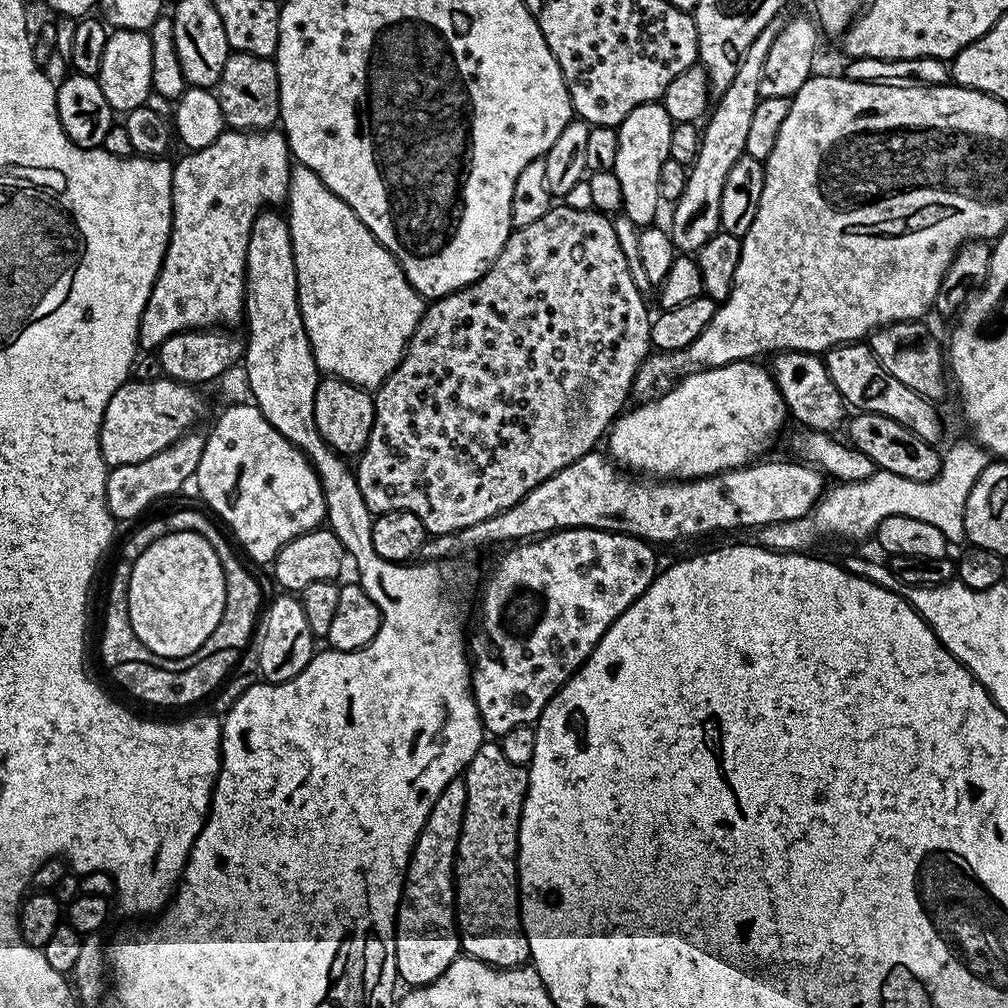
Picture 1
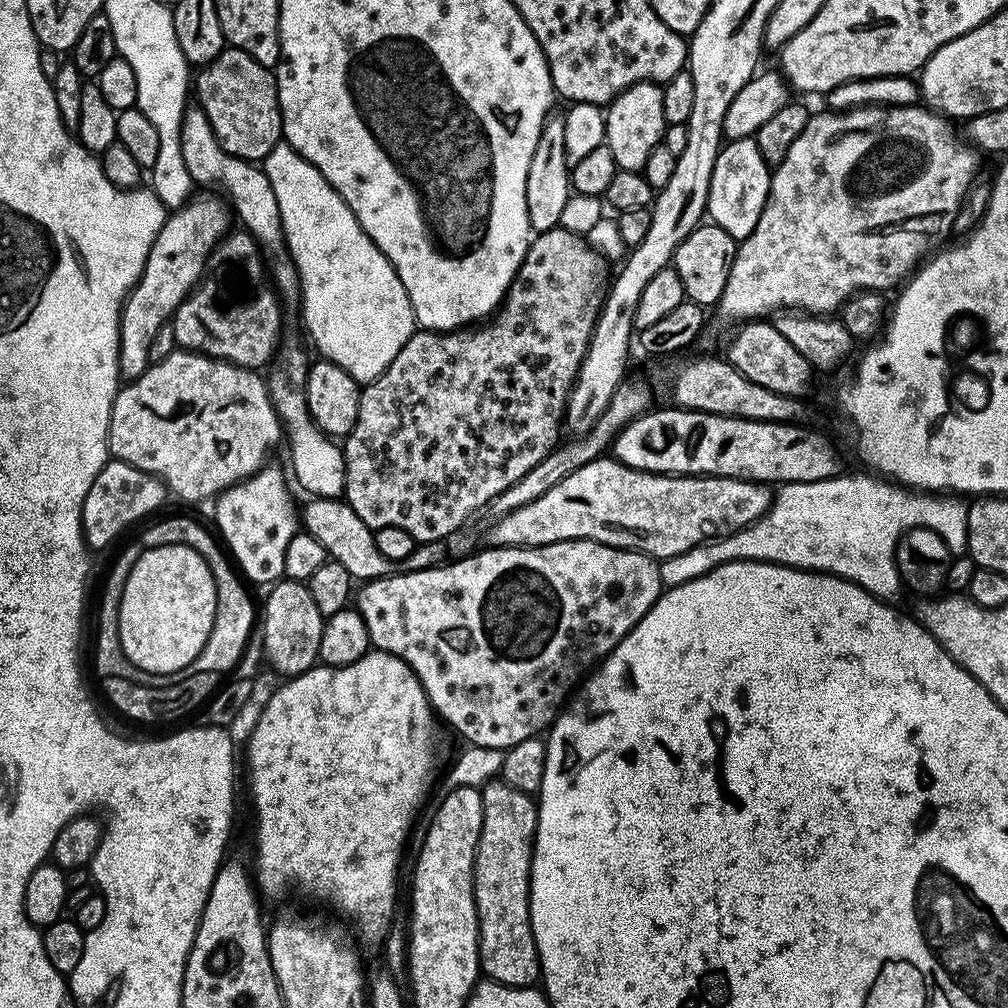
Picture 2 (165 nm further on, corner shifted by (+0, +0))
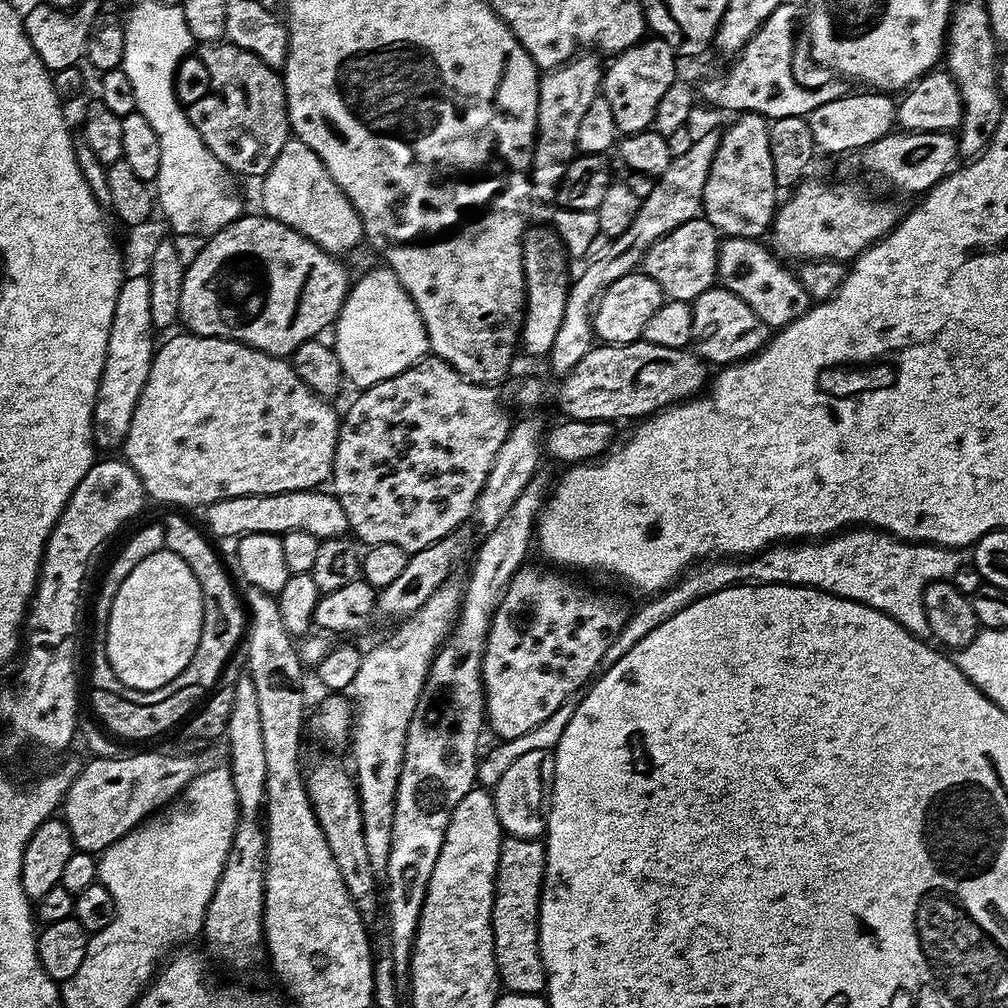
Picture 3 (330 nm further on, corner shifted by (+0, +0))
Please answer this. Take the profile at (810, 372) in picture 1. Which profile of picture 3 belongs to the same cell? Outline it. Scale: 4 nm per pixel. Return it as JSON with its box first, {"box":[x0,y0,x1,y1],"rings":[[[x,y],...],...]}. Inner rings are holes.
{"box":[691,286,770,366],"rings":[[[714,286],[696,300],[691,301],[694,314],[694,334],[691,347],[701,360],[712,366],[739,364],[749,356],[755,356],[770,339],[770,329],[742,298],[722,286]],[[716,364],[716,365],[715,365]]]}

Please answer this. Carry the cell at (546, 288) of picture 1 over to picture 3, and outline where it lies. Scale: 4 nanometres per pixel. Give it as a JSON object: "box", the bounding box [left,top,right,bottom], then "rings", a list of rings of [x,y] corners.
{"box":[330,354,513,554],"rings":[[[429,354],[414,366],[402,370],[402,374],[394,374],[394,378],[386,378],[374,386],[363,389],[357,395],[360,397],[345,412],[342,412],[340,429],[336,435],[330,491],[342,506],[342,510],[346,510],[351,535],[361,545],[393,544],[402,546],[402,550],[406,550],[409,554],[418,554],[429,548],[434,542],[449,536],[455,528],[461,527],[467,521],[464,520],[467,516],[473,515],[476,499],[486,482],[486,474],[490,474],[490,466],[494,466],[494,454],[498,454],[498,446],[502,446],[502,442],[506,442],[508,432],[513,425],[513,421],[508,420],[507,410],[500,405],[500,396],[496,391],[495,387],[467,380],[458,369],[447,364],[441,356]]]}

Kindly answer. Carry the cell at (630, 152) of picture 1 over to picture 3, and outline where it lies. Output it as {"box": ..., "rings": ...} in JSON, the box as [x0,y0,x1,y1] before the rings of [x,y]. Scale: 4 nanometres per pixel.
{"box":[602,38,678,133],"rings":[[[645,38],[619,56],[611,57],[609,64],[612,65],[609,68],[607,65],[602,72],[602,95],[606,102],[610,102],[617,133],[646,132],[652,128],[652,119],[662,94],[666,94],[666,90],[670,90],[678,78],[676,60],[677,53],[665,40],[659,38]]]}

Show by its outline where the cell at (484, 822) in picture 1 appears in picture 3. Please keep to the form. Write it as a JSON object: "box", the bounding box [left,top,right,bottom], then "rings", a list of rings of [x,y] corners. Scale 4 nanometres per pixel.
{"box":[492,836,546,996],"rings":[[[508,836],[500,847],[496,893],[492,907],[494,954],[500,983],[507,991],[539,996],[546,988],[540,957],[540,892],[544,889],[546,844],[543,839],[523,840]]]}

